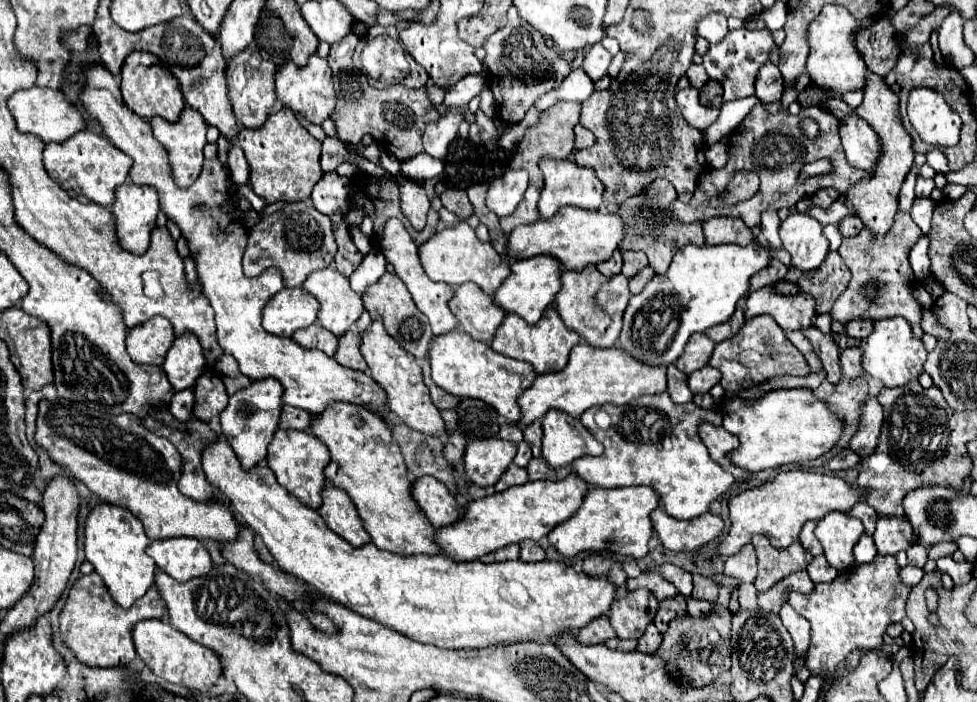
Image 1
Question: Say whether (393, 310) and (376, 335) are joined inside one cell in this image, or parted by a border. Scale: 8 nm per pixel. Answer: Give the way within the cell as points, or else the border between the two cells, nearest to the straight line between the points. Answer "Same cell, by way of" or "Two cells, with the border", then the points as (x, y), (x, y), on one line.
Two cells, with the border (372, 319), (380, 317), (384, 327), (395, 339), (395, 342), (398, 342), (418, 361)

